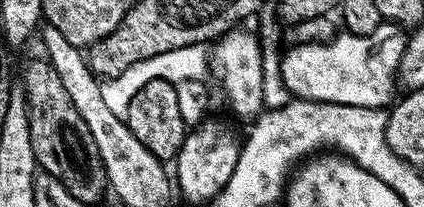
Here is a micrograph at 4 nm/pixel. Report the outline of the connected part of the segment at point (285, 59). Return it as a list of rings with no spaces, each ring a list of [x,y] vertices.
[[[381,22],[377,28],[370,35],[354,35],[347,32],[340,33],[339,38],[334,38],[331,42],[302,42],[299,46],[294,46],[290,51],[281,55],[281,76],[283,84],[287,91],[294,98],[311,98],[313,102],[340,102],[342,104],[348,104],[354,107],[372,107],[374,109],[383,109],[387,107],[387,104],[392,96],[392,88],[395,89],[396,80],[395,74],[399,64],[399,60],[402,58],[403,50],[406,47],[407,35],[401,30],[401,27],[394,25],[394,23]]]

